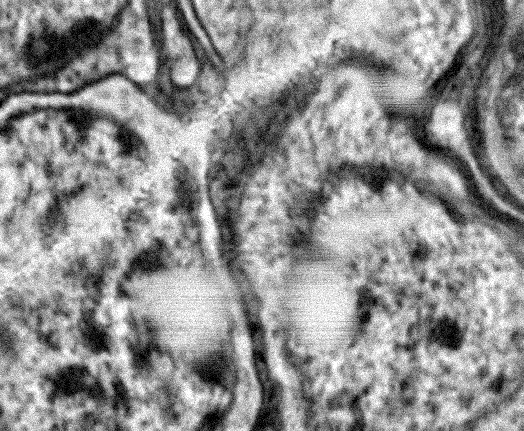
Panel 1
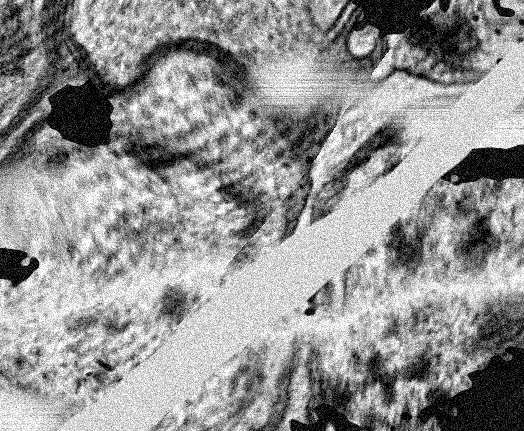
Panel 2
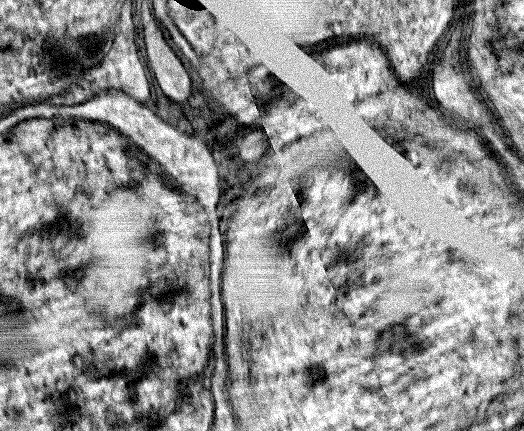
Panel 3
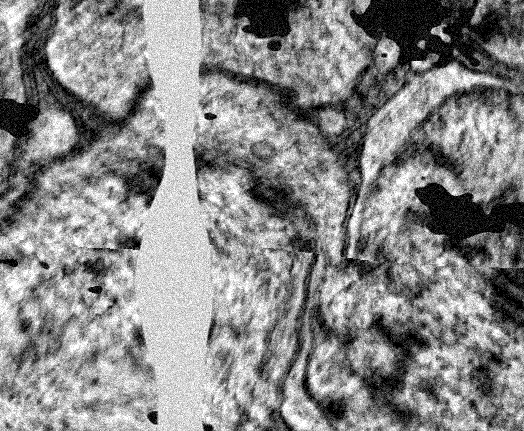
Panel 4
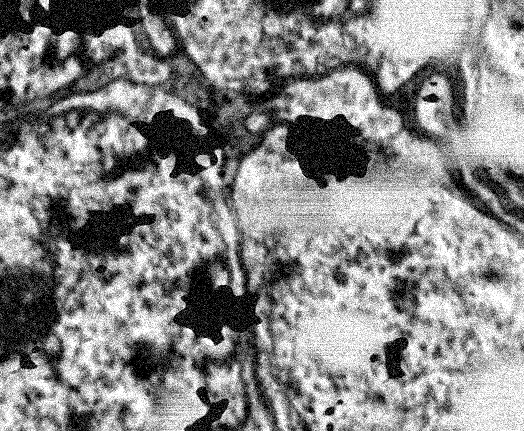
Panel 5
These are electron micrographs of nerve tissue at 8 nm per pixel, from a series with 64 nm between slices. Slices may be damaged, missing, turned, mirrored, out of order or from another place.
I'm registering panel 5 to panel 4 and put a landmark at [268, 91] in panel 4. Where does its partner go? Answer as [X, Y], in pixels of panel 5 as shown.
[296, 85]

